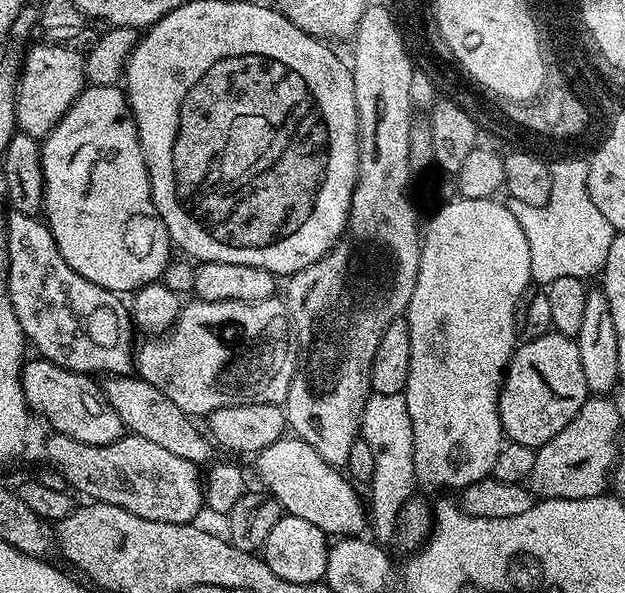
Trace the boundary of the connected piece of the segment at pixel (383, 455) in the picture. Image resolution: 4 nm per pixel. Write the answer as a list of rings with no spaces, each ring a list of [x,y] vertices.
[[[370,393],[361,417],[360,437],[364,438],[367,444],[371,444],[371,452],[375,452],[375,476],[371,483],[373,489],[371,526],[372,529],[373,526],[377,529],[378,539],[394,537],[397,529],[397,514],[401,506],[415,494],[413,486],[415,487],[417,477],[413,467],[411,416],[407,416],[407,422],[401,422],[401,416],[407,416],[404,393]]]

